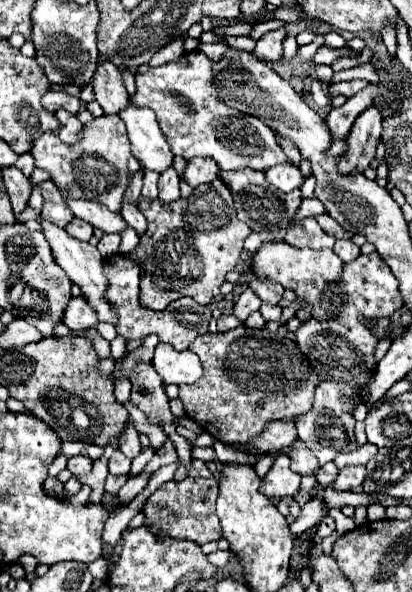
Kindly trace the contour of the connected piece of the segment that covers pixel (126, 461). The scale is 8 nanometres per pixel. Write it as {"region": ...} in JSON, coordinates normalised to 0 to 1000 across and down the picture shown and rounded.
{"region":[[[286,757],[277,760],[277,767],[262,777],[262,791],[267,801],[311,801],[316,797],[316,774],[306,774]]]}

